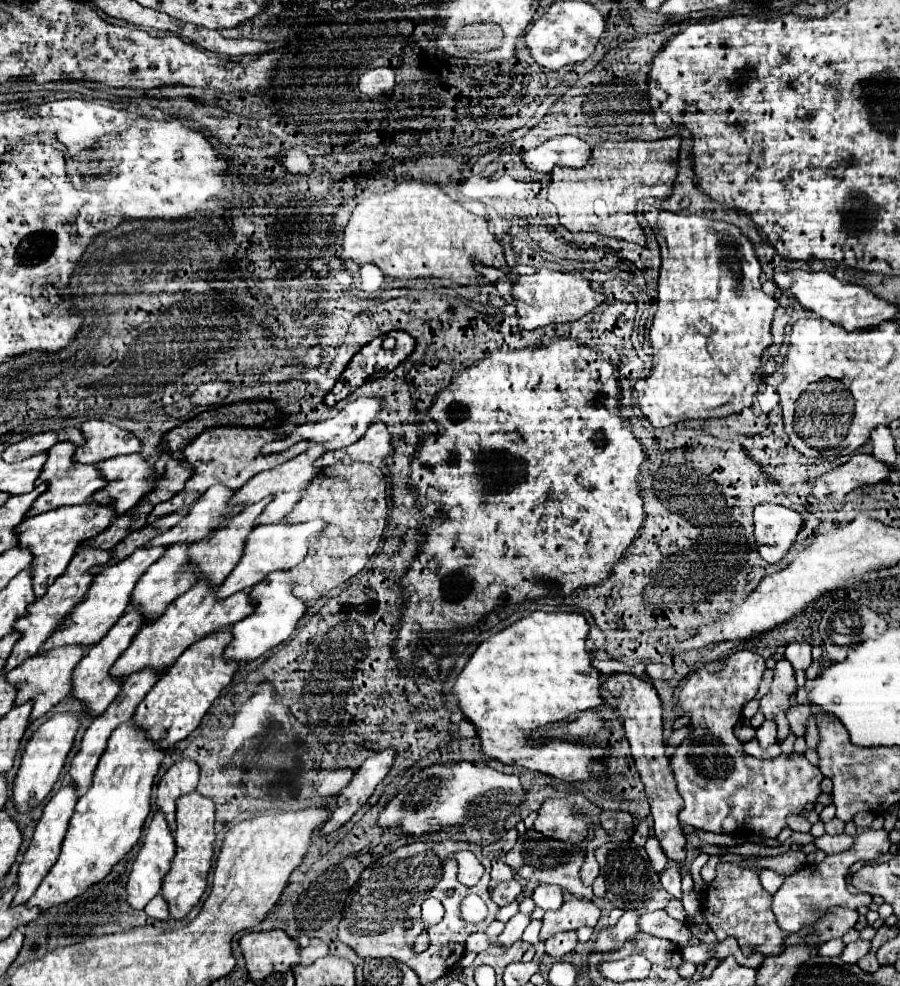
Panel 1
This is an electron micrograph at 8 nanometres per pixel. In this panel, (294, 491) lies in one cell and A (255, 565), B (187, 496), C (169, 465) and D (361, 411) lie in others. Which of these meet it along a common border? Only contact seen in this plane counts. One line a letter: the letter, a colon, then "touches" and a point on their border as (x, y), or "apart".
A: touches (269, 524)
B: touches (273, 467)
C: apart
D: touches (319, 443)

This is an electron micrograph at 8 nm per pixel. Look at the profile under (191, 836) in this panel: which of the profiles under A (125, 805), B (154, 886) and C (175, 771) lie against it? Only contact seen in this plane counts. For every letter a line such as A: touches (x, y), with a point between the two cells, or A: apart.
A: apart
B: touches (170, 864)
C: touches (175, 808)

